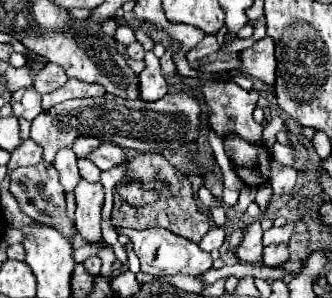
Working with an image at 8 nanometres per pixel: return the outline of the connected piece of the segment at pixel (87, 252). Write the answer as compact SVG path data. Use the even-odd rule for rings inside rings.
M101 243L87 244L80 248L75 248L74 259L76 259L77 263L83 263L89 257L97 255L101 248Z

